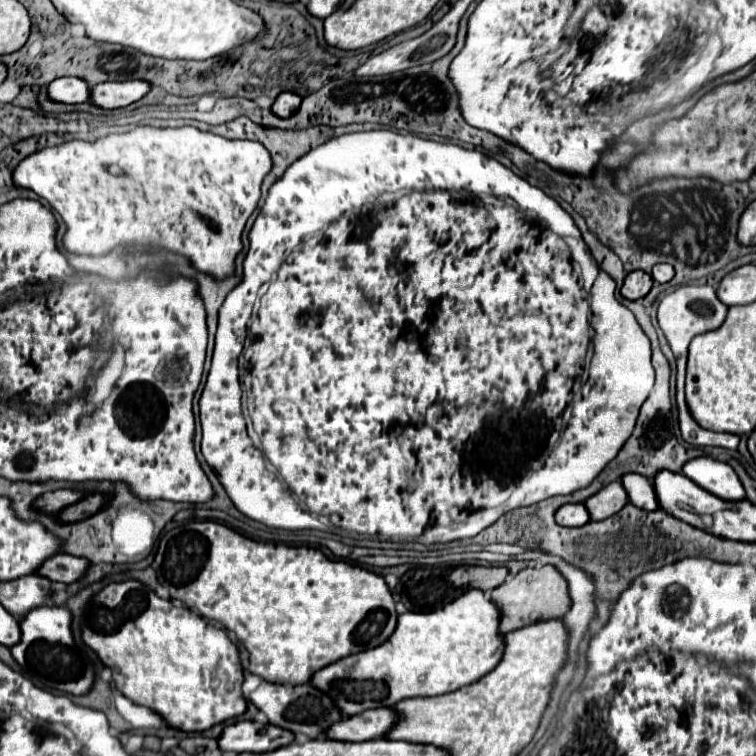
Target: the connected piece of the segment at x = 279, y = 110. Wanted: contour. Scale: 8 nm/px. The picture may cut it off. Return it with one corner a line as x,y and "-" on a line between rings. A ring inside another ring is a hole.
284,92
284,94
280,94
280,96
274,100
272,112
274,112
276,116
280,116
280,118
288,118
288,116
292,116
292,114
298,110
300,102
302,102
302,98
298,98
298,94

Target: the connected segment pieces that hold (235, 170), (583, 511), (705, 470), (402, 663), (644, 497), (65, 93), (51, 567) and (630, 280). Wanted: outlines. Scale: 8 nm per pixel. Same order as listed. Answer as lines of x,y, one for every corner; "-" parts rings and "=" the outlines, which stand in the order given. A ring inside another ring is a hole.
136,126
132,132
110,134
96,142
72,140
60,144
58,148
38,150
22,160
22,164
18,164
18,168
14,170
14,184
34,190
40,198
48,200
50,206
56,208
56,212
60,212
62,220
68,226
64,246
74,254
104,256
118,244
162,246
186,254
188,258
192,258
198,270
210,272
216,278
224,278
234,272
236,254
242,250
240,236
246,220
260,200
260,184
262,178
270,172
270,164
270,154
258,142
226,140
210,132
200,132
192,126
-
114,150
122,150
118,152
118,162
114,158
-
114,196
134,196
134,204
114,204
-
90,204
94,204
94,208
106,208
106,212
110,212
106,228
102,228
102,232
94,232
94,236
86,232
86,208
90,208
-
166,226
172,226
172,236
176,236
176,242
170,246
166,246
=
564,504
556,512
556,520
562,526
584,526
590,522
590,514
584,504
=
702,456
702,458
694,458
694,460
686,462
682,472
692,482
696,482
700,488
704,488
706,492
710,492
722,500
738,502
738,500
746,498
742,482
738,480
732,466
728,466
726,462
718,462
714,458
=
466,590
440,610
398,616
396,630
378,648
346,656
318,670
310,686
328,694
344,716
370,708
390,708
398,700
414,696
440,696
476,682
496,668
504,652
504,638
498,632
498,612
488,594
=
626,474
622,478
622,486
628,492
628,498
634,506
644,510
658,510
658,498
654,492
654,482
640,474
=
58,78
48,86
48,98
60,104
88,102
90,86
80,78
=
56,554
50,556
46,560
46,564
42,564
38,568
38,576
44,576
52,582
60,582
60,584
70,584
74,580
78,580
84,572
86,572
88,564
86,560
76,560
74,556
66,556
66,554
=
634,270
626,276
624,286
622,286
622,296
628,300
640,300
644,298
652,288
652,276
642,270

